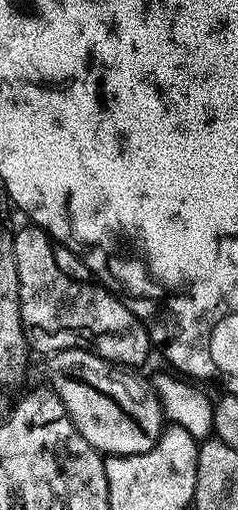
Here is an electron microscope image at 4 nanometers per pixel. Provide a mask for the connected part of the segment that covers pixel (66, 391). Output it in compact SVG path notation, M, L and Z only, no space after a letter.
M66 348L64 352L54 353L47 364L47 372L51 375L50 387L65 406L67 415L78 430L100 454L114 454L116 456L132 456L147 452L159 441L159 434L165 427L163 407L155 397L155 389L150 383L135 377L134 371L109 360L103 360L93 352L84 348Z

